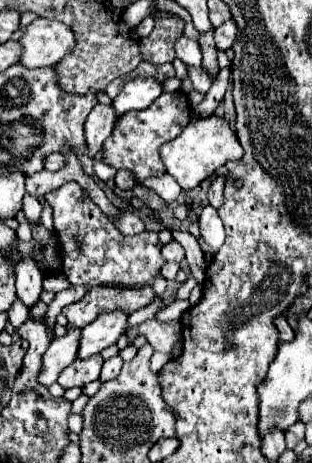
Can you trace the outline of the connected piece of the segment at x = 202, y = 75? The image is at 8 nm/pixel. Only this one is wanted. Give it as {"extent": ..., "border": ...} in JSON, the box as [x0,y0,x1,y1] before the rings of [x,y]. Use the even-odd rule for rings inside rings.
{"extent":[188,68,214,94],"border":[[[188,68],[188,76],[190,76],[192,84],[194,84],[194,90],[198,90],[200,94],[206,94],[210,90],[212,82],[214,82],[214,80],[210,80],[208,72],[202,70],[202,68]]]}

